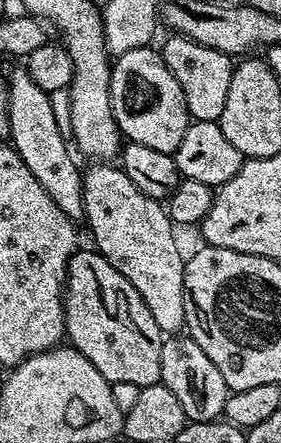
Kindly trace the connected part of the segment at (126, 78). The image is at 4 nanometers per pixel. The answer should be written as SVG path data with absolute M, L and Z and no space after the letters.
M154 47L129 50L114 57L111 66L111 109L120 133L130 143L150 146L153 150L175 153L185 138L185 130L193 123L185 106L181 82L173 78L173 70L163 61L162 51Z

